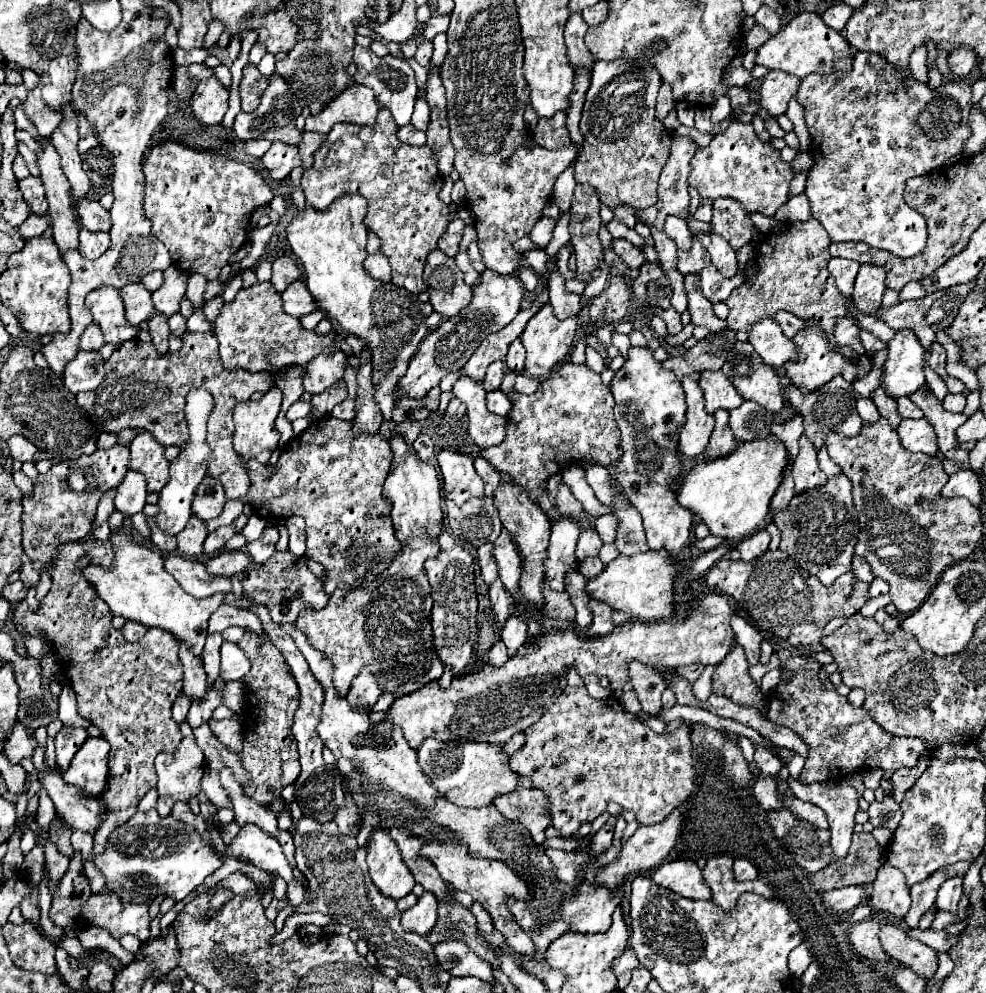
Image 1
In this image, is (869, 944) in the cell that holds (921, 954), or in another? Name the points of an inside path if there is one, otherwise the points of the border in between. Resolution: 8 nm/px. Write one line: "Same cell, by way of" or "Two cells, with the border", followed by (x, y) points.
Two cells, with the border (882, 921), (879, 939), (882, 943), (882, 948), (887, 952), (887, 955), (890, 956), (892, 962)

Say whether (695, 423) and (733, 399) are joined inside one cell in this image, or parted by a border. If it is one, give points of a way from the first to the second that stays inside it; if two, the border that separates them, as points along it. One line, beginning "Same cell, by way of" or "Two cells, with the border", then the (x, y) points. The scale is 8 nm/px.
Two cells, with the border (701, 373), (701, 377), (699, 377), (699, 385), (704, 393), (705, 411), (707, 413), (713, 413)

